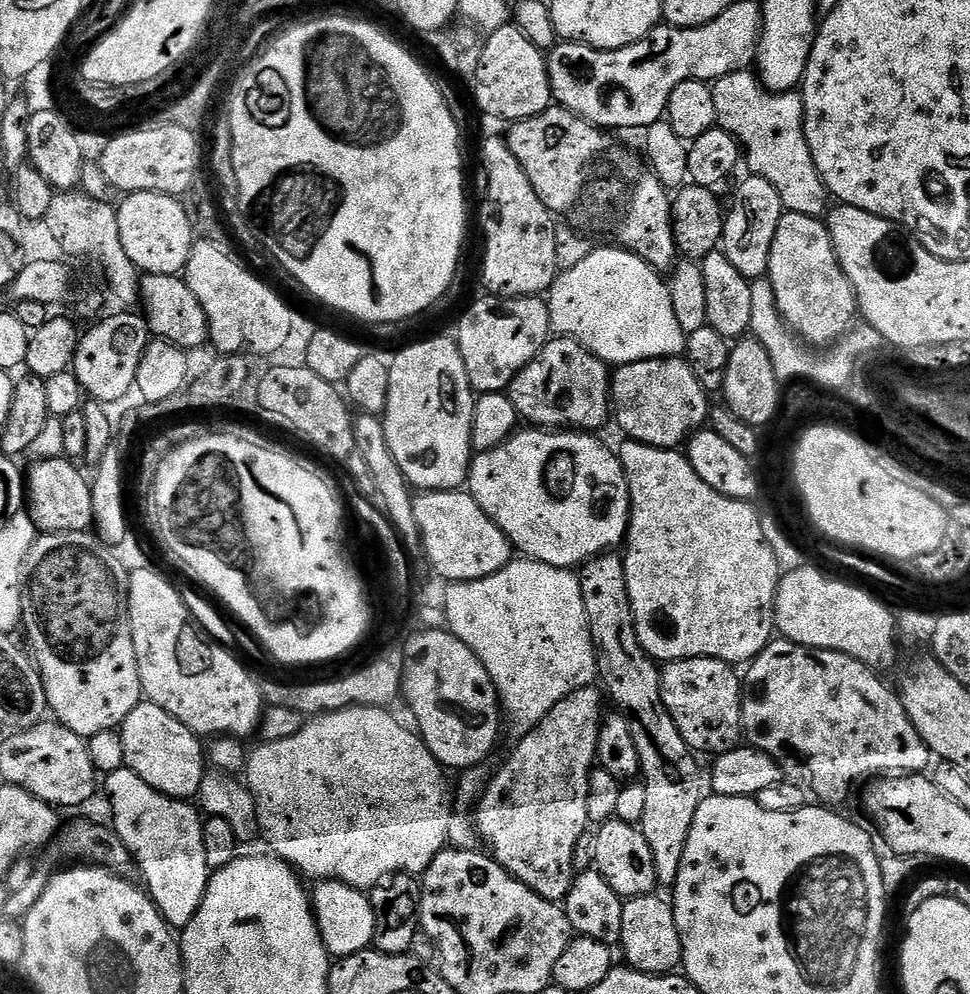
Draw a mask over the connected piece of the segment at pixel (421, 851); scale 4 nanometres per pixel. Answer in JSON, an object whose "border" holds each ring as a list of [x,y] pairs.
{"border":[[[349,707],[339,709],[337,712],[327,712],[324,715],[317,715],[315,718],[309,719],[303,728],[288,738],[282,738],[281,741],[261,743],[259,745],[260,748],[254,749],[253,752],[251,749],[250,755],[246,760],[246,783],[249,792],[252,793],[254,802],[256,803],[256,821],[260,827],[259,835],[262,837],[262,840],[264,836],[265,842],[273,848],[269,849],[271,849],[271,851],[275,853],[279,859],[285,860],[286,863],[292,865],[292,867],[296,869],[297,873],[299,873],[301,877],[307,878],[309,881],[312,879],[312,882],[322,880],[337,880],[338,882],[342,882],[351,888],[371,890],[375,884],[382,882],[382,878],[386,878],[394,872],[411,872],[413,874],[423,873],[424,869],[428,867],[428,864],[431,862],[432,858],[437,856],[438,853],[440,853],[442,849],[444,849],[444,847],[448,844],[448,830],[450,826],[450,818],[454,814],[454,800],[450,795],[450,784],[448,788],[448,780],[446,777],[444,777],[444,775],[446,775],[446,769],[444,765],[436,761],[434,754],[429,750],[429,748],[426,747],[424,741],[420,739],[419,735],[417,735],[417,733],[413,731],[411,727],[408,729],[406,725],[399,724],[399,722],[391,716],[390,712],[391,711],[389,711],[387,707]]]}

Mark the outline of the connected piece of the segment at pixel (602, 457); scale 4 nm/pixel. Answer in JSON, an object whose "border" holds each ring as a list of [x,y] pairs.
{"border":[[[521,427],[498,446],[473,455],[466,491],[482,506],[494,526],[506,534],[521,557],[546,562],[546,566],[555,568],[579,569],[592,557],[619,549],[625,543],[632,513],[630,486],[619,455],[598,437],[579,430]]]}

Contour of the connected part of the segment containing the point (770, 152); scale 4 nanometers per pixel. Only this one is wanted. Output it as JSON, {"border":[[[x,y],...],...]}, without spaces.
{"border":[[[740,69],[712,84],[717,127],[737,137],[745,150],[747,171],[766,178],[782,199],[785,211],[821,217],[830,194],[814,166],[804,132],[804,100],[797,91],[771,92],[750,70]]]}

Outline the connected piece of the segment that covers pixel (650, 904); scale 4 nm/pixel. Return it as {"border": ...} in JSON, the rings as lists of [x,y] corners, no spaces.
{"border":[[[660,894],[633,896],[624,900],[622,910],[622,938],[618,945],[624,951],[627,967],[639,972],[663,976],[681,967],[678,926],[674,922],[671,903]]]}

